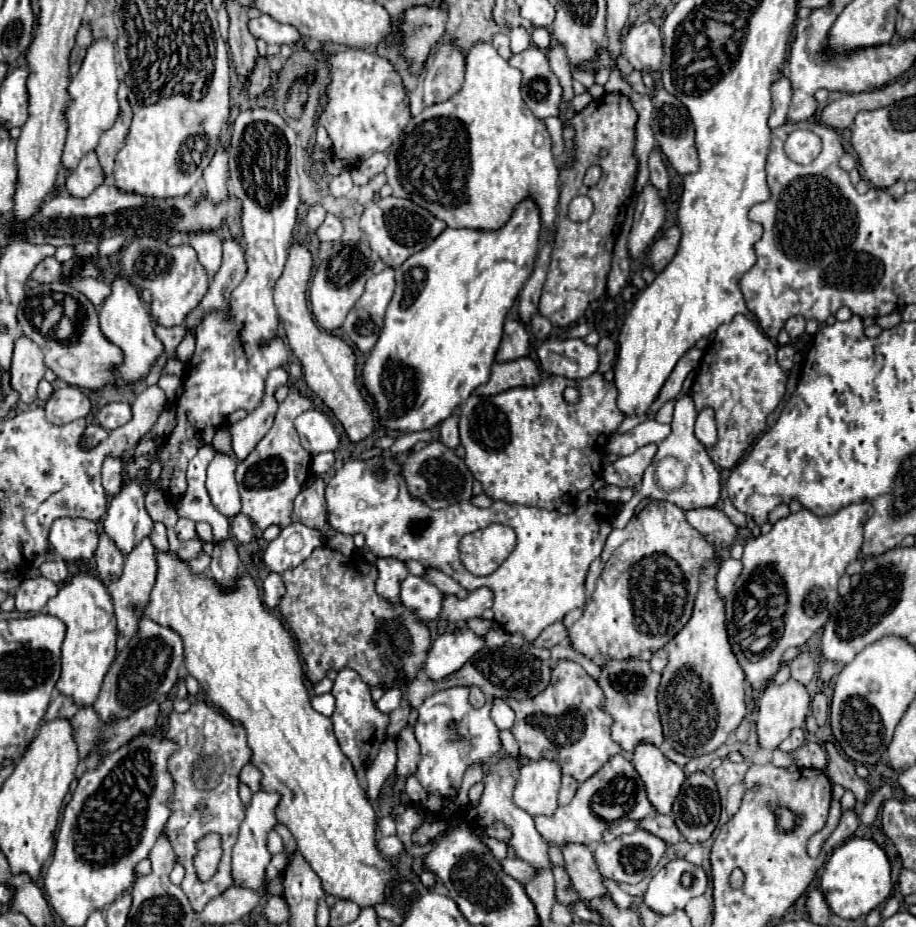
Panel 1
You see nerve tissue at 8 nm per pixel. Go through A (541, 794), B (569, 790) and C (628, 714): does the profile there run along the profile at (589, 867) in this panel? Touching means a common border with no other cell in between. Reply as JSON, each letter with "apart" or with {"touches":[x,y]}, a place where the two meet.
{"A":"apart","B":"apart","C":"apart"}

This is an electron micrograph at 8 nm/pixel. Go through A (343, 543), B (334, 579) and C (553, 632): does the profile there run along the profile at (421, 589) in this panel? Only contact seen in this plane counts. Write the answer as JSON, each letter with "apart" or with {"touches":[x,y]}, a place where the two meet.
{"A":"apart","B":{"touches":[414,612]},"C":"apart"}

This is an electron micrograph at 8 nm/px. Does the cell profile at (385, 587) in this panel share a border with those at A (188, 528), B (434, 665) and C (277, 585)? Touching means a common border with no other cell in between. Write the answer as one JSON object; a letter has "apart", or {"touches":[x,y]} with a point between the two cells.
{"A":"apart","B":"apart","C":"apart"}

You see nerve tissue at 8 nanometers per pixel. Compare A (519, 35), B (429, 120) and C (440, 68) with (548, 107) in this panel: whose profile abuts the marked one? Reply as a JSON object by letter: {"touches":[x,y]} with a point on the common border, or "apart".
{"A":{"touches":[522,50]},"B":{"touches":[521,92]},"C":"apart"}

